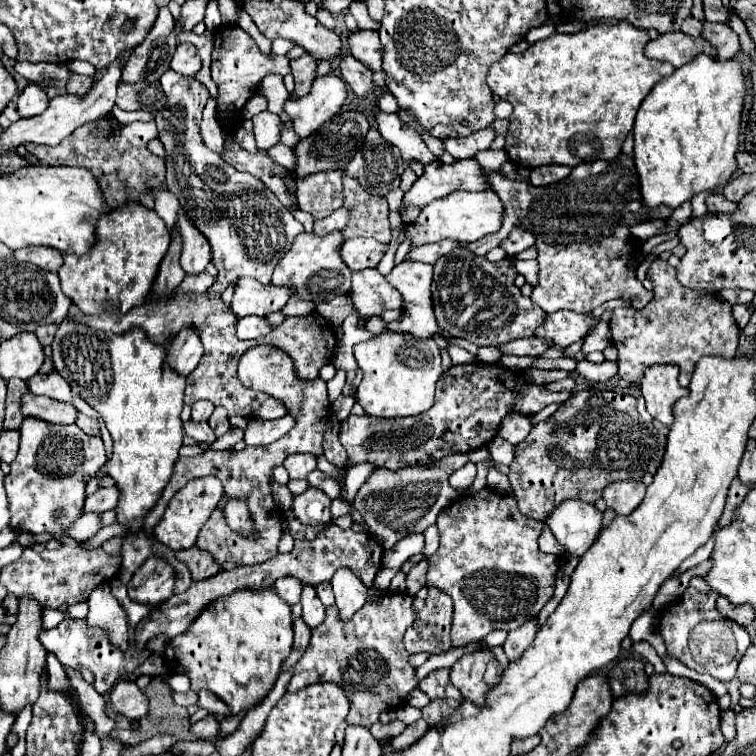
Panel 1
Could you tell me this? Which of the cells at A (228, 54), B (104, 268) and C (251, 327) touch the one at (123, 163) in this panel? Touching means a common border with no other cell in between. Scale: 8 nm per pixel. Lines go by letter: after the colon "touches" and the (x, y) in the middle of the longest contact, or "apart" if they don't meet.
A: apart
B: touches (123, 203)
C: apart

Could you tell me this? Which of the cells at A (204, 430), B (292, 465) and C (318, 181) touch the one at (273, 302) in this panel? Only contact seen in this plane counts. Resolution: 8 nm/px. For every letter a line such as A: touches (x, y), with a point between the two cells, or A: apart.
A: apart
B: apart
C: apart

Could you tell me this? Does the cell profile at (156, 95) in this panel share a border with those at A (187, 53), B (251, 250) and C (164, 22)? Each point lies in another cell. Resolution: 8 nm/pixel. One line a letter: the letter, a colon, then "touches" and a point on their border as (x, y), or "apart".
A: apart
B: touches (164, 95)
C: touches (139, 81)

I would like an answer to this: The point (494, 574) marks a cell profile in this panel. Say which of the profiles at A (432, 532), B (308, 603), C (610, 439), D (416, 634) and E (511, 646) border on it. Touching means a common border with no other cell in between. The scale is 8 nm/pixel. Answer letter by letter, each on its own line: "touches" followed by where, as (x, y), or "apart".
A: touches (439, 539)
B: apart
C: touches (522, 513)
D: touches (452, 610)
E: touches (522, 624)

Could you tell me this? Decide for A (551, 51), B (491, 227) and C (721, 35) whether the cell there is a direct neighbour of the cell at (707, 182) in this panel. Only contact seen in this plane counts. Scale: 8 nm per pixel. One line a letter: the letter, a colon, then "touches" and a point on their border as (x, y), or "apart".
A: touches (646, 96)
B: apart
C: touches (724, 59)

